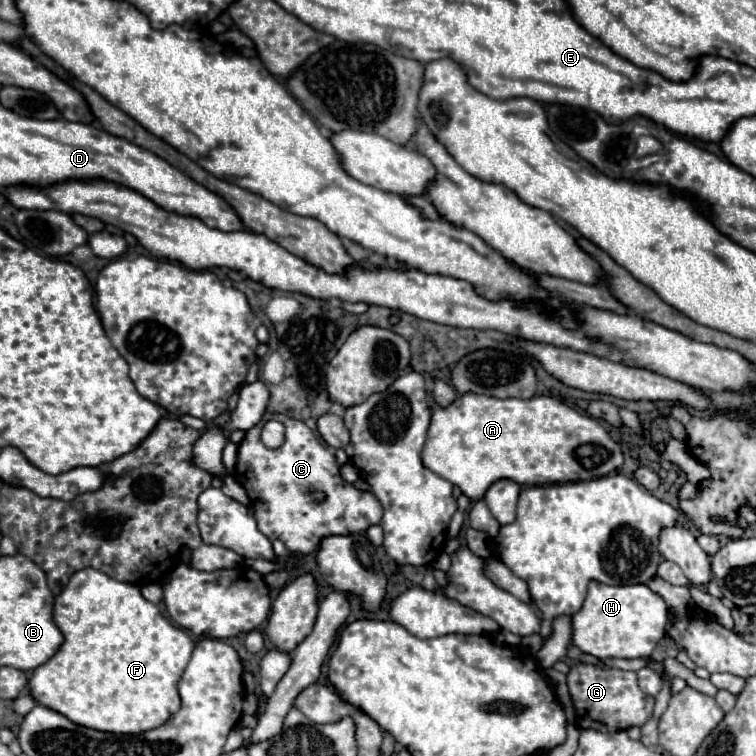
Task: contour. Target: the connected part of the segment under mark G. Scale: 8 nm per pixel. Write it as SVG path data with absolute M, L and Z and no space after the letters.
M574 663L568 673L568 687L580 727L614 733L634 725L642 727L654 713L654 697L640 691L634 671L600 669L586 663Z

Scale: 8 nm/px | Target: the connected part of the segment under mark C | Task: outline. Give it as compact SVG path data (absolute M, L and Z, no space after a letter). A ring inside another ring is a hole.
M266 413L256 427L246 431L246 435L238 447L238 463L234 469L234 479L248 491L248 497L254 505L254 517L256 517L258 529L270 541L280 539L292 553L302 553L302 555L316 553L316 543L320 543L320 539L324 539L324 535L360 533L360 531L366 531L370 525L380 523L380 519L382 519L382 507L380 507L378 499L372 493L358 491L354 485L346 483L340 475L340 467L336 463L334 453L330 449L326 449L316 439L316 435L306 427L304 421L290 419L286 415ZM270 419L276 419L276 421L284 423L284 427L286 427L286 441L278 449L270 449L260 441L262 427Z

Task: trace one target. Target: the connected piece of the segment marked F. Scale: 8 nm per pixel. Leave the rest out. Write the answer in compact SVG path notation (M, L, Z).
M96 569L76 571L54 601L54 623L64 633L64 643L54 657L34 669L34 675L28 681L30 695L36 703L60 711L60 715L82 727L124 735L160 727L180 709L178 681L192 657L194 641L186 631L174 627L154 603L146 601L140 587L120 583Z

